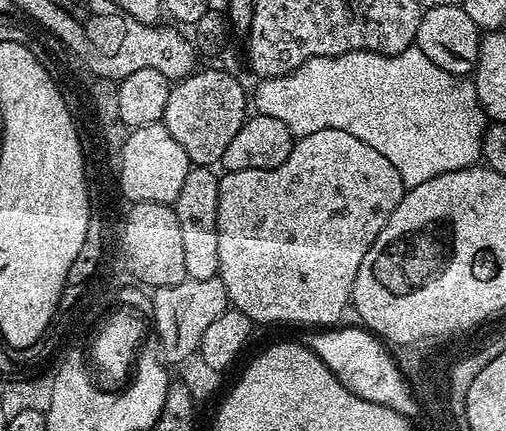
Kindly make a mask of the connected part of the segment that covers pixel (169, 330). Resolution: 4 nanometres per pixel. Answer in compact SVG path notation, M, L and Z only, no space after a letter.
M218 276L209 280L193 280L187 278L181 284L173 284L169 288L154 288L149 294L151 300L150 313L155 314L155 330L159 333L159 346L164 363L183 362L190 354L194 355L201 344L201 336L213 320L217 320L229 309L225 284Z

